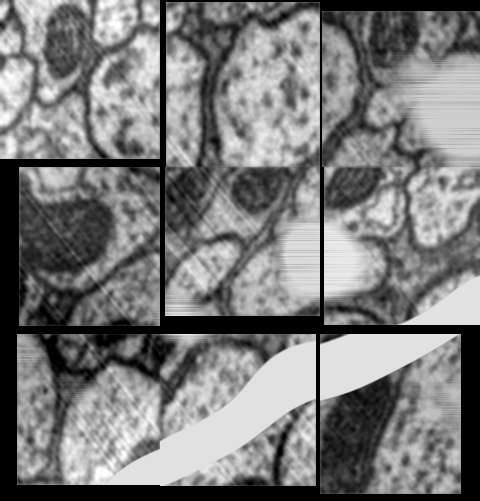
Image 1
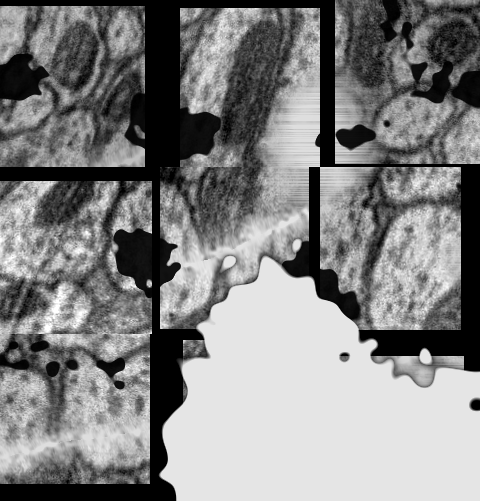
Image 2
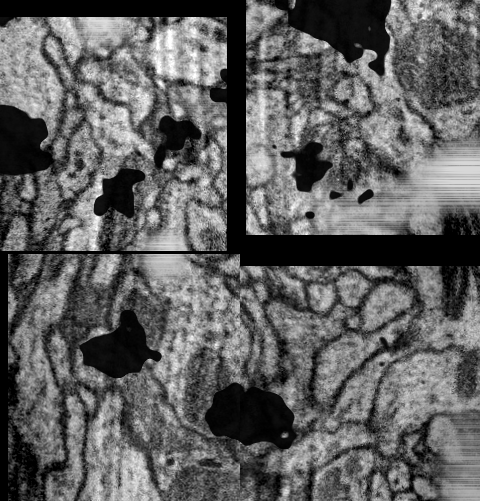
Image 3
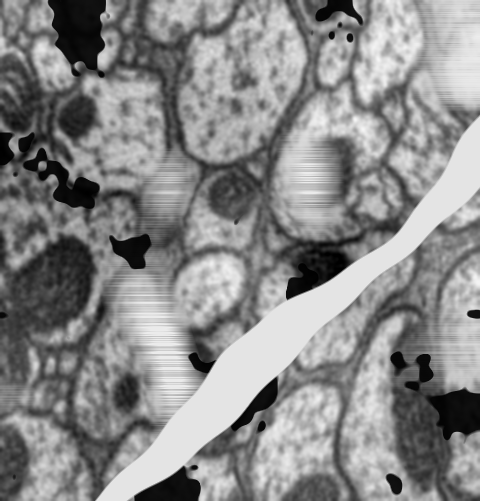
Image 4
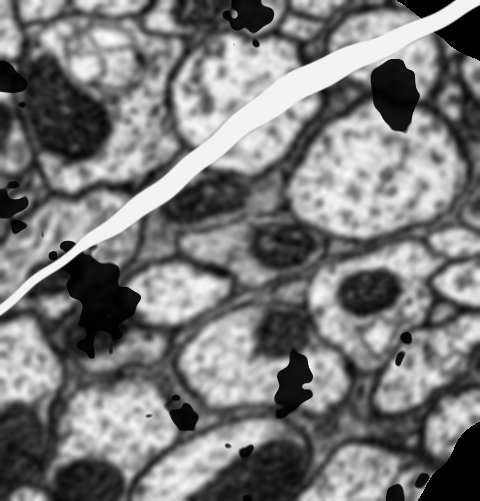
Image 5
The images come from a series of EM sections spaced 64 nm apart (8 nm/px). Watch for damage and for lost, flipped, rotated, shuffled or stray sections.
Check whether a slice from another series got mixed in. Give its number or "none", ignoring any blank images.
3

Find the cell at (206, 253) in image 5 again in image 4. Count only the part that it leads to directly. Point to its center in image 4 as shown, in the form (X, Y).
(227, 202)

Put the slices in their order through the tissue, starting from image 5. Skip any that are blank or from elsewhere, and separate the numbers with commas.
5, 1, 4, 2

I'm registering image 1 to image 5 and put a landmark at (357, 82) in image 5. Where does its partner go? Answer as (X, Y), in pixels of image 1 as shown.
(221, 25)

